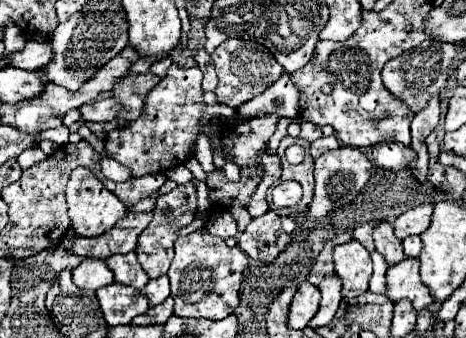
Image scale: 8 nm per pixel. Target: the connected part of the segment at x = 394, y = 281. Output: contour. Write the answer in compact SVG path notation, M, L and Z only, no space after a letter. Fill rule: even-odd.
M405 258L399 264L387 268L387 290L385 296L391 302L399 302L403 298L411 300L415 310L423 310L433 302L429 288L419 278L419 260Z

